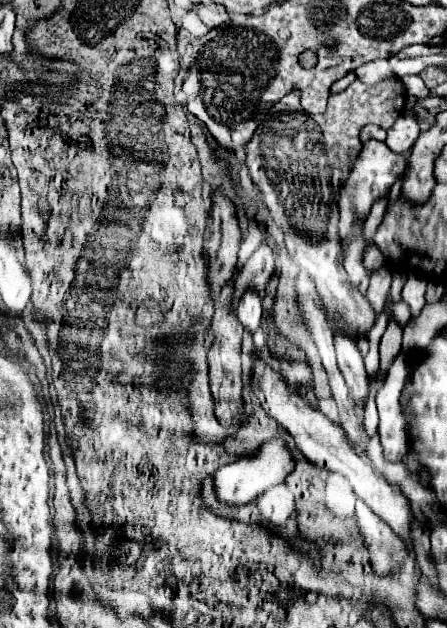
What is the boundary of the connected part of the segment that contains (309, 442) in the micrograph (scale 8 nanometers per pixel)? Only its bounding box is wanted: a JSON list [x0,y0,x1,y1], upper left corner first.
[253,360,413,550]

